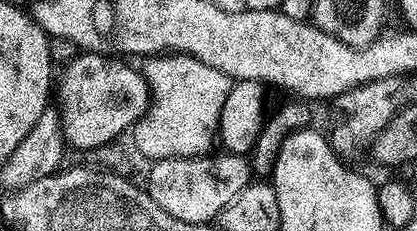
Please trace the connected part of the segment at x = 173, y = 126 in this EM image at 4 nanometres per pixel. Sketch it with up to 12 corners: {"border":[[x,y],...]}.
{"border":[[188,55],[141,70],[144,160],[212,150],[232,80]]}

